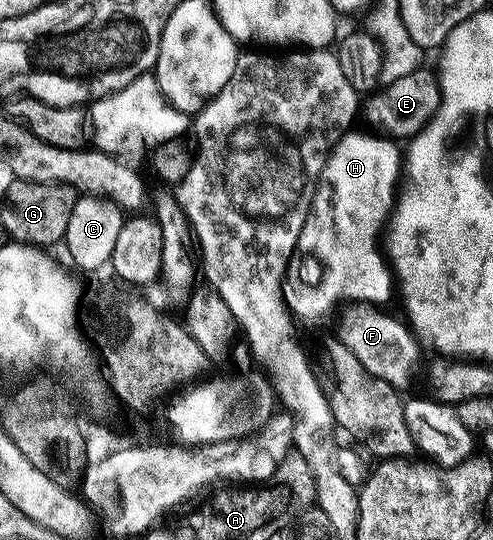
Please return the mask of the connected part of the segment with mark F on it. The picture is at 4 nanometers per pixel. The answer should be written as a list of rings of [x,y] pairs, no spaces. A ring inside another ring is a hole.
[[[367,302],[350,303],[341,314],[337,336],[342,343],[361,364],[365,365],[367,371],[379,379],[385,380],[390,386],[398,390],[411,380],[411,370],[419,358],[420,343],[411,329],[402,320],[381,311],[380,307]]]

